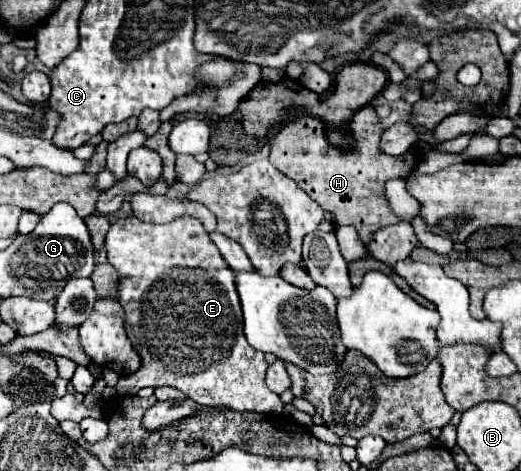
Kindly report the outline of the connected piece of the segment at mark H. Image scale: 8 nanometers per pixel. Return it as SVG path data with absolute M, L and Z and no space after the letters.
M371 105L355 112L347 124L347 130L351 138L355 135L353 141L351 140L349 148L337 148L329 144L323 120L315 116L295 114L289 122L281 124L273 136L269 136L269 160L283 174L293 178L323 210L333 212L335 224L355 226L363 244L367 246L373 232L403 220L393 214L389 200L385 198L385 182L391 178L411 176L419 162L419 152L409 150L403 156L383 154L379 148L383 126Z

